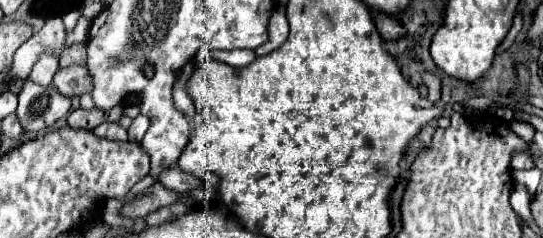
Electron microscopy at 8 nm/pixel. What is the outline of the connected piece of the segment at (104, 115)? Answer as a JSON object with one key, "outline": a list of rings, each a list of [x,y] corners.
{"outline":[[[93,108],[91,110],[75,110],[69,114],[67,118],[67,124],[71,128],[83,128],[83,130],[93,130],[95,126],[99,126],[101,122],[119,122],[119,118],[123,116],[123,110],[125,108],[111,108],[111,110],[99,110],[99,108]]]}

